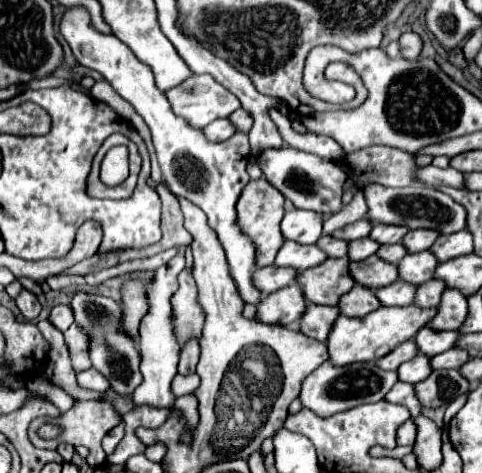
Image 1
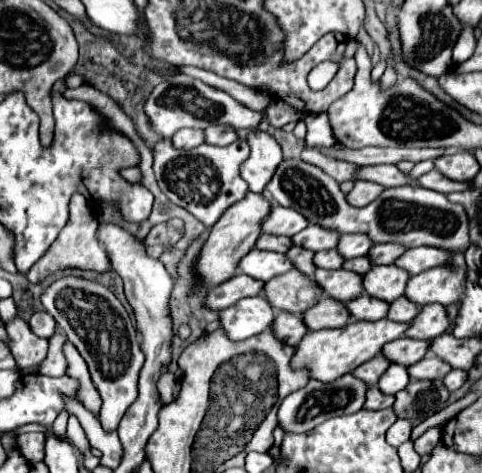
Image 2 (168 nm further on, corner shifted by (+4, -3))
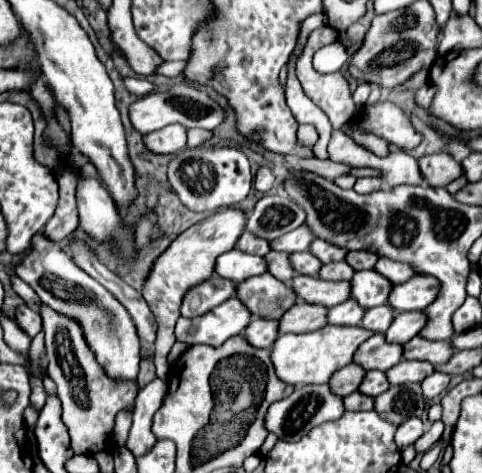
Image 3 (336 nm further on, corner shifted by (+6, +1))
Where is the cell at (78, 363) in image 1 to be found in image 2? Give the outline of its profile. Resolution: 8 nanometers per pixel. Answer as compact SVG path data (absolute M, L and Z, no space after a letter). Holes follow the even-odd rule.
M57 332L49 338L49 352L47 352L47 358L39 366L39 374L45 374L45 376L63 376L65 374L65 358L61 352L61 346L65 340L67 336L63 332Z

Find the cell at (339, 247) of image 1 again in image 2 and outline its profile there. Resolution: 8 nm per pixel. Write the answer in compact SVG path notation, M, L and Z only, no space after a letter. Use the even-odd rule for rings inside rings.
M291 246L291 248L285 252L285 256L293 262L293 266L295 266L301 274L305 274L307 278L311 278L311 274L315 274L315 266L311 266L311 254L313 254L313 252L309 252L309 250L299 250L299 246Z

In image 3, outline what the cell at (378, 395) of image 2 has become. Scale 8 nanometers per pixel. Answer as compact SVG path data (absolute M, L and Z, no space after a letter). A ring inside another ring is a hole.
M359 390L345 396L345 408L347 410L373 410L375 398L369 398L367 394L361 394Z

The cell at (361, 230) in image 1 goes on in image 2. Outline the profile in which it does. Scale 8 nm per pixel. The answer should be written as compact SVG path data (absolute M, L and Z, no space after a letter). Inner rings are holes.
M309 224L305 230L301 230L299 234L295 234L291 238L293 246L301 246L305 250L311 252L319 252L319 250L331 250L335 248L335 242L339 240L339 234L333 230L323 230L321 226Z

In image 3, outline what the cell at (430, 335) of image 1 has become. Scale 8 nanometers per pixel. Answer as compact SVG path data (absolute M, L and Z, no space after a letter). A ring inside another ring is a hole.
M373 334L369 340L365 340L359 346L355 354L355 362L361 364L365 370L387 372L391 366L401 362L401 350L403 346L387 344L383 334Z

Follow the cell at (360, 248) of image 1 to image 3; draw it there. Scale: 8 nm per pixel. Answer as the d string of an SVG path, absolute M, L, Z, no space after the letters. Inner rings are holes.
M309 250L307 252L297 252L297 254L291 254L291 266L295 268L297 274L309 274L309 276L315 276L321 268L321 262L317 256L313 256Z

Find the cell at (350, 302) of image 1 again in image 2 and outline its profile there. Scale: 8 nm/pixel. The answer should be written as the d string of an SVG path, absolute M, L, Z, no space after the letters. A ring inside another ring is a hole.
M323 296L313 308L303 312L303 322L307 330L325 330L325 328L341 328L347 324L349 314L345 304L335 302L333 298Z

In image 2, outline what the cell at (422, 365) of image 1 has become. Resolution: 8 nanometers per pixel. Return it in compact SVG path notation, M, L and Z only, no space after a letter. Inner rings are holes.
M391 364L385 374L379 378L379 390L383 394L397 394L399 390L403 390L409 384L407 378L407 368L399 366L399 364Z

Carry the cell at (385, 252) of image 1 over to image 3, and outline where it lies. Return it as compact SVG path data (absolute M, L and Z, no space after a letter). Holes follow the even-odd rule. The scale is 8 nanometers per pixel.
M345 260L325 264L319 270L319 278L323 278L323 280L349 280L349 278L353 278L353 274L355 274L355 270Z

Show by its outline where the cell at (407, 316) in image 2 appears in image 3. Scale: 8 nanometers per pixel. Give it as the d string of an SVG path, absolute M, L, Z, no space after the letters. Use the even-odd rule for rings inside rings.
M387 304L375 306L373 310L367 310L361 326L367 328L367 330L373 330L373 332L385 332L385 330L391 326L395 314L397 314L397 312L395 312L393 308L389 308Z

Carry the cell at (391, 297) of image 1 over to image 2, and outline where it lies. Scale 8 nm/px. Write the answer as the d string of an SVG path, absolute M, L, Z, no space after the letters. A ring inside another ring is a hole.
M367 294L357 296L355 300L347 302L347 312L355 318L355 320L381 320L387 314L387 302L379 302L377 298L367 298Z

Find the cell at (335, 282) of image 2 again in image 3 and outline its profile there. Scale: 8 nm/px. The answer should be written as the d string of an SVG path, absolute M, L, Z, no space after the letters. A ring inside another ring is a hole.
M295 274L293 276L293 290L305 302L321 304L327 308L349 300L349 282L345 282L345 280L329 282L329 280L321 280L319 276Z

